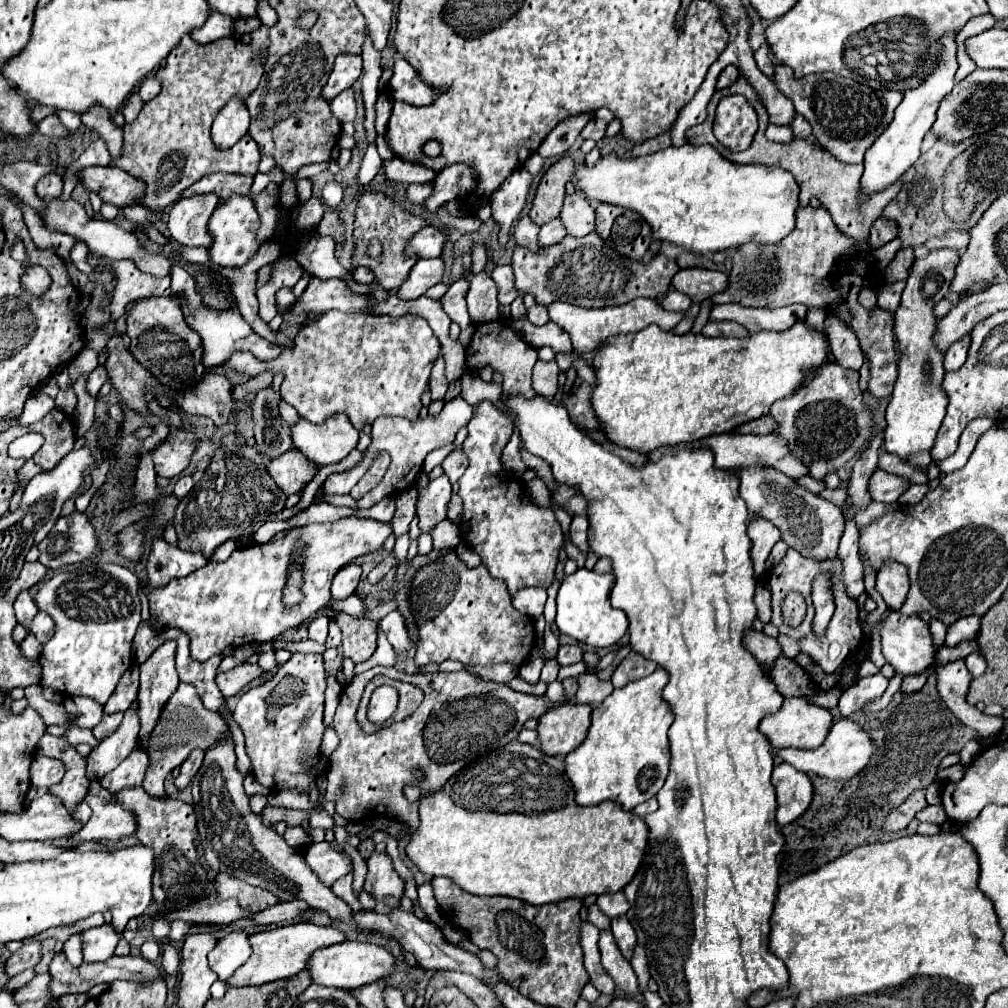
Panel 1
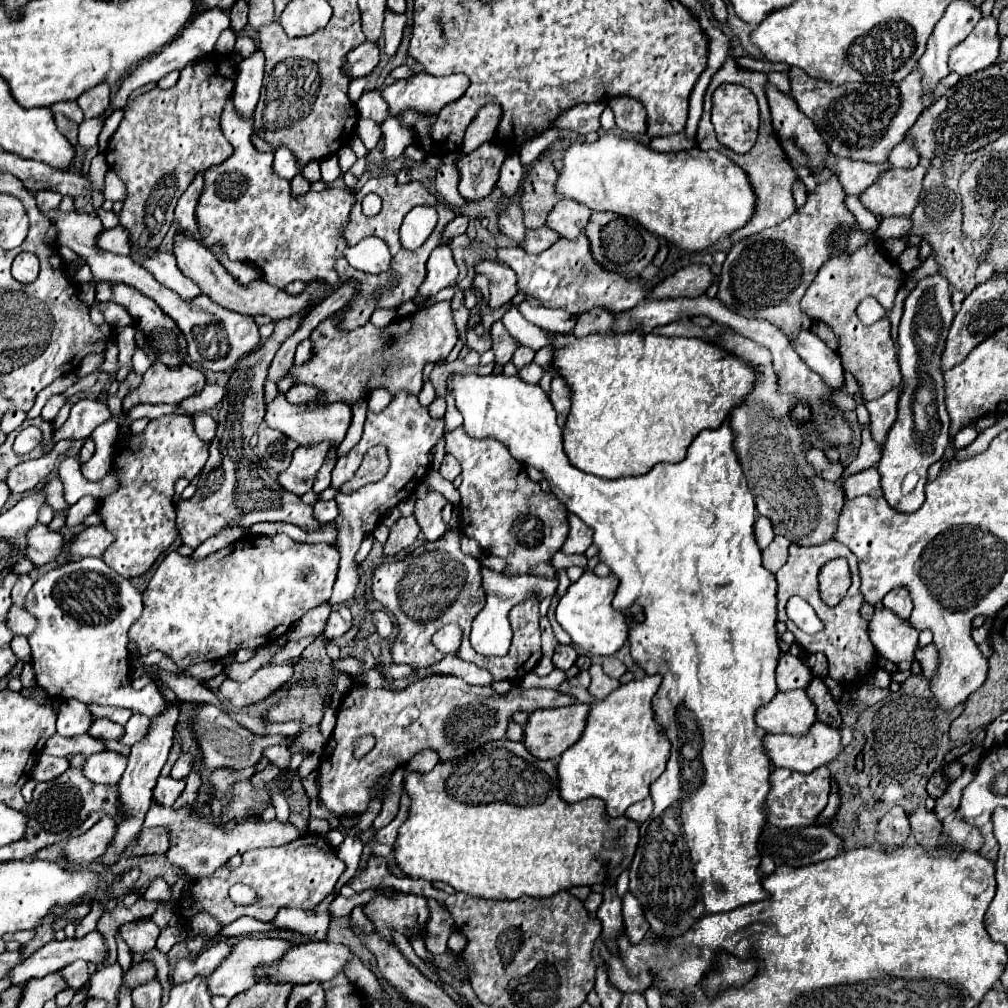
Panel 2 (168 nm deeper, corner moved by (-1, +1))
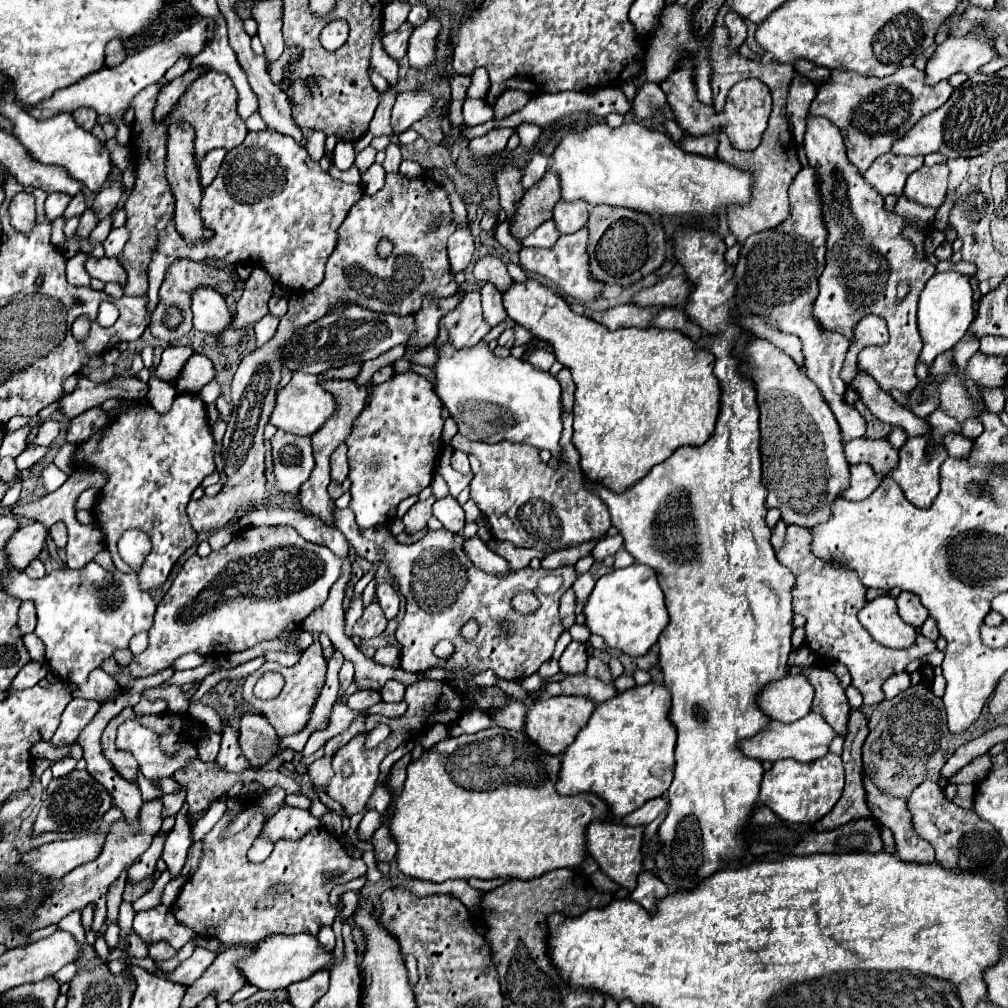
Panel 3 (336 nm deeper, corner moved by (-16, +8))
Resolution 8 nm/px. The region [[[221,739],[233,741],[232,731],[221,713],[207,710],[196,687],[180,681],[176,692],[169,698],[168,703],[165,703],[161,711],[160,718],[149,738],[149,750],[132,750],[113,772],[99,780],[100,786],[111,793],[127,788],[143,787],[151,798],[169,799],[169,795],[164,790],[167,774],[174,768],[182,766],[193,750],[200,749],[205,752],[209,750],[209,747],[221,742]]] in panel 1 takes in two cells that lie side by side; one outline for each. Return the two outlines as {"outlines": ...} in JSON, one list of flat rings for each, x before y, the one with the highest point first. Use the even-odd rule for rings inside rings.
{"outlines":[[[180,681,174,695,169,698,168,703,165,703,151,738,149,738,149,750,146,751,149,766,143,781,145,792,151,798,169,799,169,795,164,790,167,774,174,768,182,766,193,750,200,749,205,752,209,750,209,747,221,742,221,739,233,741,232,731,221,713,207,710,196,687]],[[134,749,113,772,106,774,104,778,99,780,100,786,111,793,120,792,120,790,127,788,143,787,148,766,149,757,146,751]]]}

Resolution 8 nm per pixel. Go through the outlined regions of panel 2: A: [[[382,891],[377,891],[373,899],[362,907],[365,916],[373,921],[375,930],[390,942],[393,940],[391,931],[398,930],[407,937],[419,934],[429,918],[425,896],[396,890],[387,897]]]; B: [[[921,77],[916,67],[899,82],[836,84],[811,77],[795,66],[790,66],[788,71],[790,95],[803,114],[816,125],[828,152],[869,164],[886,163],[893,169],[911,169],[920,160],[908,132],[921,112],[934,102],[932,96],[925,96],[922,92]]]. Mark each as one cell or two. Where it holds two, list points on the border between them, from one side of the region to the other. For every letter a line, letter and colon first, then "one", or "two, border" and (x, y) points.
A: one
B: two, border (907, 134), (889, 150), (885, 162)

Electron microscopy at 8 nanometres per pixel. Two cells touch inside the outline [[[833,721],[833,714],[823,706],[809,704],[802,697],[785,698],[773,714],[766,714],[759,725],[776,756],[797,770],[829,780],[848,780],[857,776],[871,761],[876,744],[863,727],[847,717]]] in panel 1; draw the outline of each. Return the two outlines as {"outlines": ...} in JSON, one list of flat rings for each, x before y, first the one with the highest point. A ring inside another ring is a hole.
{"outlines":[[[802,697,785,698,782,706,773,714,766,714,759,725,760,733,770,741,771,746,776,749,816,749,827,737,828,730,832,727,833,714,823,706,809,704]],[[840,717,840,720,833,721,832,727,828,730,825,741,816,749,795,749,772,747,773,753,780,756,783,762,794,766,797,770,811,776,817,775,829,780,848,780,857,776,863,768,871,761,874,755,876,744,870,739,863,727,847,717]]]}

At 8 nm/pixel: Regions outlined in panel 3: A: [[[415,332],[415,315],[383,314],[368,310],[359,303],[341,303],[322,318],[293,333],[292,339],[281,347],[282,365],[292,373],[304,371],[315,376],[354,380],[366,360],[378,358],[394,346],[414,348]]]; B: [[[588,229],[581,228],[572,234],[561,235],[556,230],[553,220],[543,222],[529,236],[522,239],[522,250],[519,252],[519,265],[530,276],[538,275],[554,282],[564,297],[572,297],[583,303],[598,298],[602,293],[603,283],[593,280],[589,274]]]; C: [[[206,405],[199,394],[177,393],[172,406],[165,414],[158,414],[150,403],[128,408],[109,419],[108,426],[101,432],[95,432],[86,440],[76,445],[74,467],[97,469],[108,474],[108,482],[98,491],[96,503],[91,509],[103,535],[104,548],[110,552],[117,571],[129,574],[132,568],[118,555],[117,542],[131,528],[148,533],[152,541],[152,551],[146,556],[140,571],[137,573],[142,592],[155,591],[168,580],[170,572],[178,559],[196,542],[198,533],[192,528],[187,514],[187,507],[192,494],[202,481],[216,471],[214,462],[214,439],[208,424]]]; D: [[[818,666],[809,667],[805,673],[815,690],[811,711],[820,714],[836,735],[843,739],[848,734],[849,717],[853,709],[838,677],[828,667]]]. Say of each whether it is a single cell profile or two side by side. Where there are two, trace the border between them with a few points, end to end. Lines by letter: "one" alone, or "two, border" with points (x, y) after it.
A: two, border (361, 363), (350, 362), (337, 368), (328, 369), (323, 374)
B: two, border (560, 234), (548, 247), (523, 247)
C: one
D: one

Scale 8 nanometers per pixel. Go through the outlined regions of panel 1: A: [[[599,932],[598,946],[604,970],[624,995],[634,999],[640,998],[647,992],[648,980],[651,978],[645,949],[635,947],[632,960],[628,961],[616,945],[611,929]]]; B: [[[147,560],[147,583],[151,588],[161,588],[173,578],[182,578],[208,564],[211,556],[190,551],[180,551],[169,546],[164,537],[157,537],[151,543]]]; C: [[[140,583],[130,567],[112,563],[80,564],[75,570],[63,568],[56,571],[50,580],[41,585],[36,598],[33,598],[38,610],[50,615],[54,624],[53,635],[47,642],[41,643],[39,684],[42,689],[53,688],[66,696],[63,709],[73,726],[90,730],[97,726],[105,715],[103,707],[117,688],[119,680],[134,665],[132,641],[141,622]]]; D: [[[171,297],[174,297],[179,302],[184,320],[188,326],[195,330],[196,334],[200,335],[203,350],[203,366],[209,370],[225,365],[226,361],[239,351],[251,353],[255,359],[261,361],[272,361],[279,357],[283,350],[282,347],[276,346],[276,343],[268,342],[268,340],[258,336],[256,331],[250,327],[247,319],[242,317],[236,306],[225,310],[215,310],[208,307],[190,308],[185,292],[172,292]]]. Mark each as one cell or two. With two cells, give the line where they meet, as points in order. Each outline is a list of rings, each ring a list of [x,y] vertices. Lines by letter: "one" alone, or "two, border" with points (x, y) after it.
A: two, border (631, 961), (631, 968), (638, 981), (638, 994), (640, 996)
B: one
C: two, border (66, 696), (91, 697), (103, 706)
D: one

